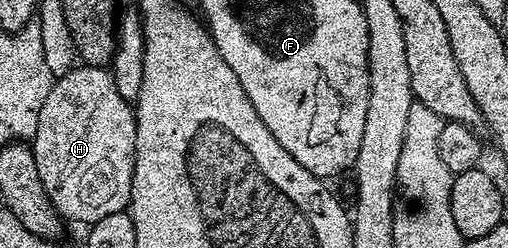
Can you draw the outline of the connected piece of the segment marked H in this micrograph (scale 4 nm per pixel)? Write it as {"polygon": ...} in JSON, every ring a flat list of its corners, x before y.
{"polygon":[[78,65,60,74,40,108,31,150,41,184,61,217,91,226,106,216,123,213,130,202,135,164,136,126,131,103,120,96,113,75,99,66]]}

